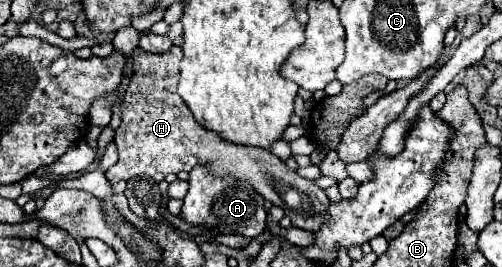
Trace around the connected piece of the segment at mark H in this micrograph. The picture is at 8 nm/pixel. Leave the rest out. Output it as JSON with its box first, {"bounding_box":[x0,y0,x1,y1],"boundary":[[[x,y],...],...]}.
{"bounding_box":[106,45,330,231],"boundary":[[[172,45],[166,53],[160,55],[136,47],[132,55],[134,77],[124,97],[122,125],[114,135],[120,159],[106,171],[106,179],[110,185],[142,173],[150,175],[154,181],[162,181],[170,173],[192,171],[192,167],[198,163],[210,163],[214,165],[212,173],[218,177],[230,175],[248,181],[264,199],[282,207],[284,213],[292,219],[294,227],[316,231],[322,223],[328,221],[330,199],[314,181],[308,181],[296,171],[290,171],[284,161],[280,161],[268,149],[232,145],[230,141],[224,141],[218,133],[212,133],[196,123],[188,105],[182,101],[180,95],[176,95],[178,71],[182,61],[180,47]]]}

